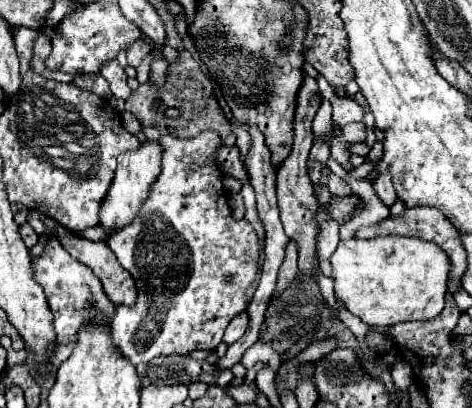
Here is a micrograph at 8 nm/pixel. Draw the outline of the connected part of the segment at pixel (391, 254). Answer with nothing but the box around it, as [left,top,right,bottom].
[330,236,450,328]

